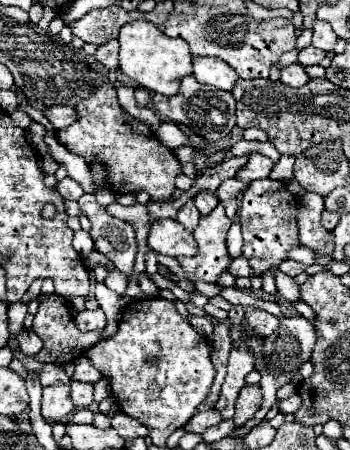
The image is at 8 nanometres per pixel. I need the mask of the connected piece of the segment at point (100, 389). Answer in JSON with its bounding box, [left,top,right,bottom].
[94,378,110,402]

